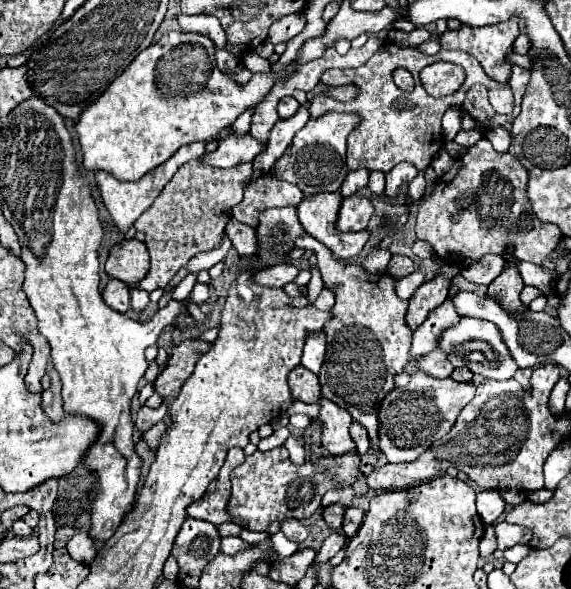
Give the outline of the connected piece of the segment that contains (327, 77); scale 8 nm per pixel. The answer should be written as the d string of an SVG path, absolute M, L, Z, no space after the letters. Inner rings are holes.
M385 43L363 67L329 69L329 71L323 73L321 83L325 83L325 85L355 83L361 89L361 95L351 103L339 103L335 99L323 95L323 97L315 97L311 107L309 107L309 113L315 119L321 117L323 113L329 113L329 111L355 113L355 115L361 117L359 125L347 137L347 169L349 171L365 167L365 169L371 169L371 171L377 169L377 171L389 173L401 161L415 165L419 171L425 171L427 165L431 163L433 155L445 143L443 131L441 131L443 113L453 105L461 105L467 89L475 83L481 83L481 85L487 87L489 99L491 99L491 103L495 103L493 107L495 107L497 113L509 115L513 111L513 93L511 93L509 85L493 81L491 77L487 77L485 71L481 69L481 65L475 61L475 57L471 57L465 51L439 51L435 55L423 55L415 47L399 47L399 45L393 45L393 43ZM435 61L449 61L449 63L455 63L455 65L465 69L465 81L459 87L459 91L435 99L423 89L423 85L419 81L419 73L423 71L423 67L435 63ZM399 67L411 71L411 75L415 79L415 89L411 93L399 91L397 85L393 83L393 71L399 69Z

